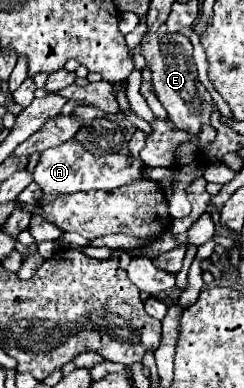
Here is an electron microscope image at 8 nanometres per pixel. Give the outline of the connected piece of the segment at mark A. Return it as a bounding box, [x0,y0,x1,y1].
[33,139,143,197]

